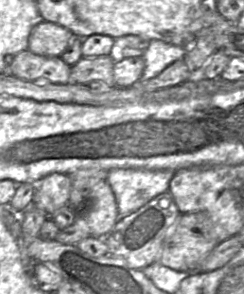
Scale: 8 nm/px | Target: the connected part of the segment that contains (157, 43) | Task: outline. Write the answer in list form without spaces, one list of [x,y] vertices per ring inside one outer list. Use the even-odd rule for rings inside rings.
[[[150,40],[142,55],[145,67],[140,82],[157,77],[170,64],[183,59],[187,49],[161,40]]]

